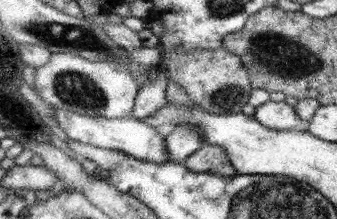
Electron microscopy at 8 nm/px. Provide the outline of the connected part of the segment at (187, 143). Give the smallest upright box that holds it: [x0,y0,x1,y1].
[166,125,204,164]

